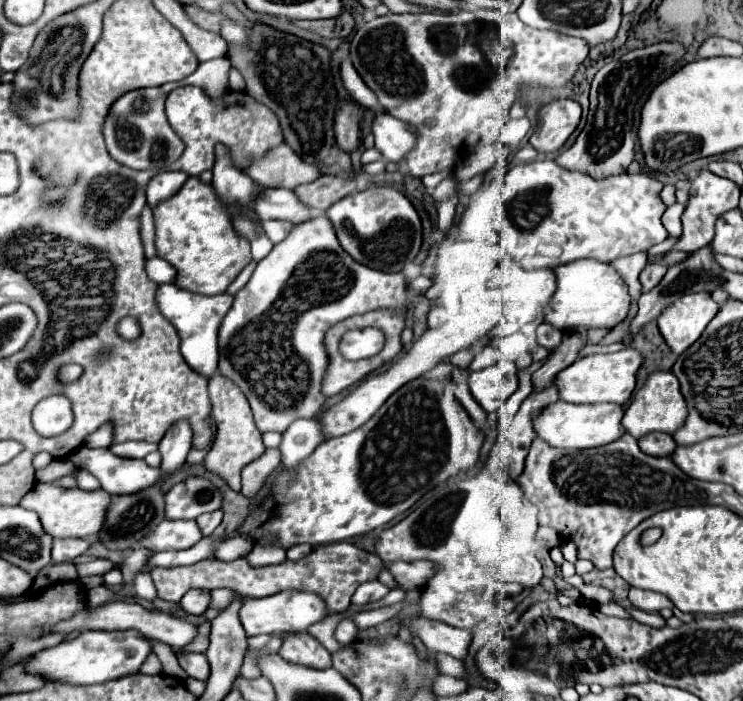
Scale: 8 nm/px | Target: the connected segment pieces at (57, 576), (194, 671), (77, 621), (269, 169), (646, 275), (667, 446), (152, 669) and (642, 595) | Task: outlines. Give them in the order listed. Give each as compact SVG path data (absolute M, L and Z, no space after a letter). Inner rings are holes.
M53 563L47 569L47 575L51 581L75 581L77 579L77 569L73 563Z
M177 651L177 661L179 661L179 665L185 671L189 671L189 677L207 681L207 677L209 677L209 663L207 663L207 657L203 653Z
M107 603L95 611L89 611L83 609L79 611L73 619L69 621L63 621L59 623L55 629L51 629L51 633L71 633L75 629L107 629L107 631L117 631L117 629L137 629L141 631L145 637L149 639L157 639L161 643L167 643L169 647L187 647L189 643L193 643L193 639L197 637L197 625L185 621L185 619L179 619L179 617L173 617L169 613L163 613L159 609L145 609L137 603Z
M287 143L267 151L267 155L245 169L245 173L265 187L285 189L295 189L301 183L311 183L321 175L319 167L305 163Z
M645 265L645 269L641 271L641 277L639 277L643 291L653 289L663 279L665 271L667 271L667 267L663 267L663 265Z
M651 433L643 439L639 439L639 447L643 453L647 453L651 457L671 457L673 451L677 449L677 443L667 433Z
M151 653L151 655L147 657L147 661L145 661L145 665L141 667L141 671L143 671L145 675L161 675L161 673L163 673L161 661L157 659L157 655L155 655L155 653Z
M631 587L629 599L631 599L633 607L643 609L643 611L651 611L651 613L655 613L655 611L659 611L659 609L663 609L663 607L673 609L673 603L671 603L665 595L659 595L659 593L653 593L653 591L645 589L635 589L635 587Z

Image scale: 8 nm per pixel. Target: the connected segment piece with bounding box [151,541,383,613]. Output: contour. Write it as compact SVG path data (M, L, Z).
M341 541L341 543L329 543L315 547L309 555L305 555L299 561L283 561L279 565L267 565L253 569L245 557L235 561L219 561L219 559L203 559L195 565L187 567L153 567L151 577L157 587L157 597L165 601L181 601L181 597L189 589L219 589L229 587L245 597L267 597L275 595L283 589L303 589L303 591L315 591L321 595L327 603L327 609L331 613L343 613L351 605L351 597L355 589L367 579L375 577L383 563L375 559L375 553L367 553L353 543Z

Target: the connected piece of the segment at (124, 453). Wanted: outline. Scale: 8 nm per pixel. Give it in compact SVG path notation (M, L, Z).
M125 441L109 447L115 455L119 457L129 457L129 459L143 459L147 453L157 451L157 445L153 443L137 443L137 441Z

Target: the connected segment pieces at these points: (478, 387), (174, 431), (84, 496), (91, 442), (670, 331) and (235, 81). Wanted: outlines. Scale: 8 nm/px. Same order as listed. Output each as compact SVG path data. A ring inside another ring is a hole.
M501 359L495 365L471 373L469 387L475 401L487 413L495 413L517 391L515 363L509 359Z
M179 421L167 431L163 441L159 443L159 453L163 457L159 469L163 473L177 471L185 463L189 449L191 449L191 427L185 421Z
M35 483L35 487L21 499L21 507L31 509L39 515L43 531L53 539L65 537L87 537L99 531L99 521L103 521L103 505L107 505L109 493L103 489L83 491L83 489L63 489L53 483Z
M103 425L85 439L87 447L109 447L111 445L111 425Z
M709 291L687 293L675 301L675 305L667 307L659 317L659 331L665 343L671 347L675 355L681 355L689 345L693 345L707 323L719 313L721 305L711 299Z
M233 66L229 71L229 85L232 91L245 91L246 88L245 77Z

